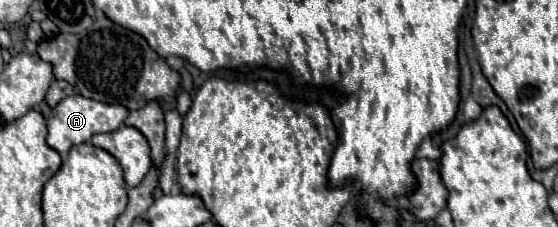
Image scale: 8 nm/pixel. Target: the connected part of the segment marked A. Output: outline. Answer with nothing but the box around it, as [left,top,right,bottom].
[46,94,128,156]

